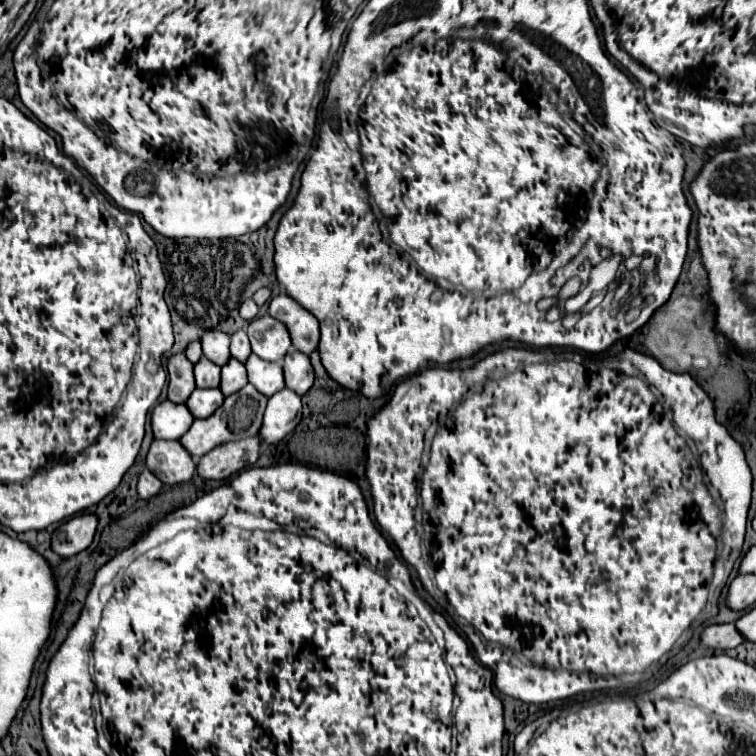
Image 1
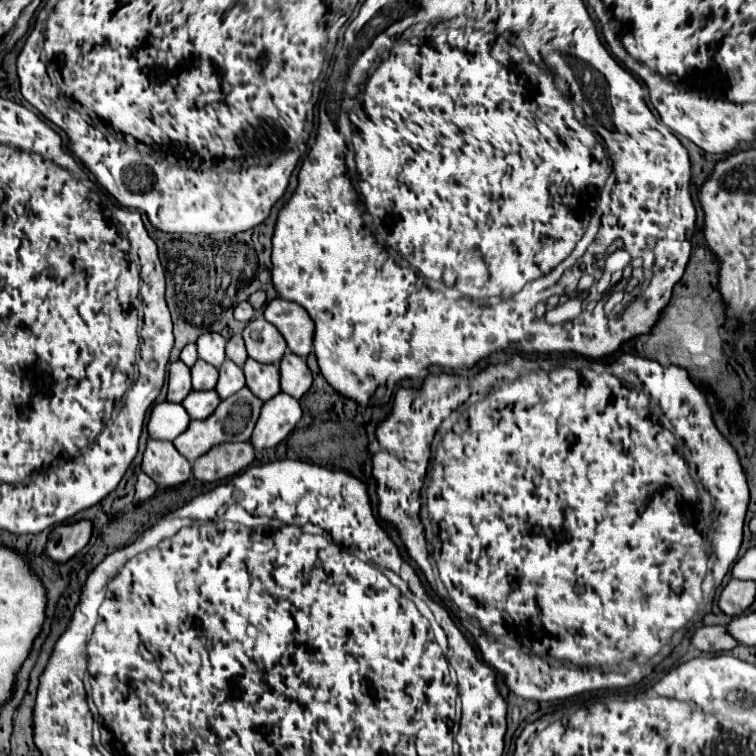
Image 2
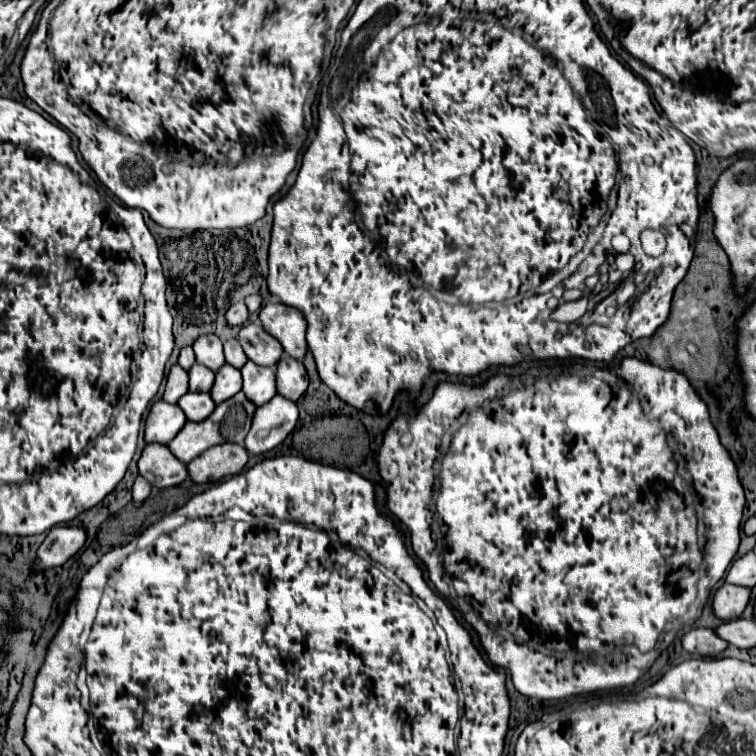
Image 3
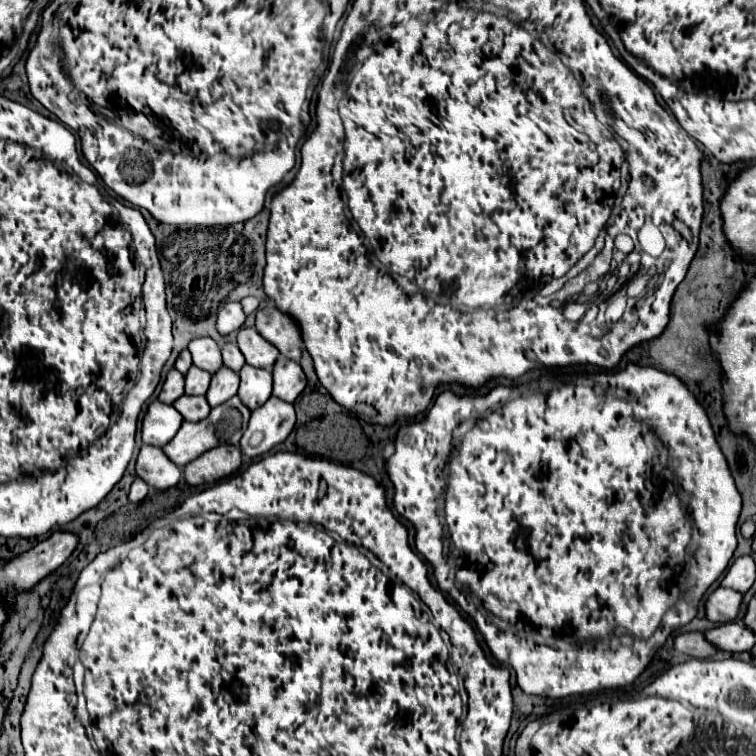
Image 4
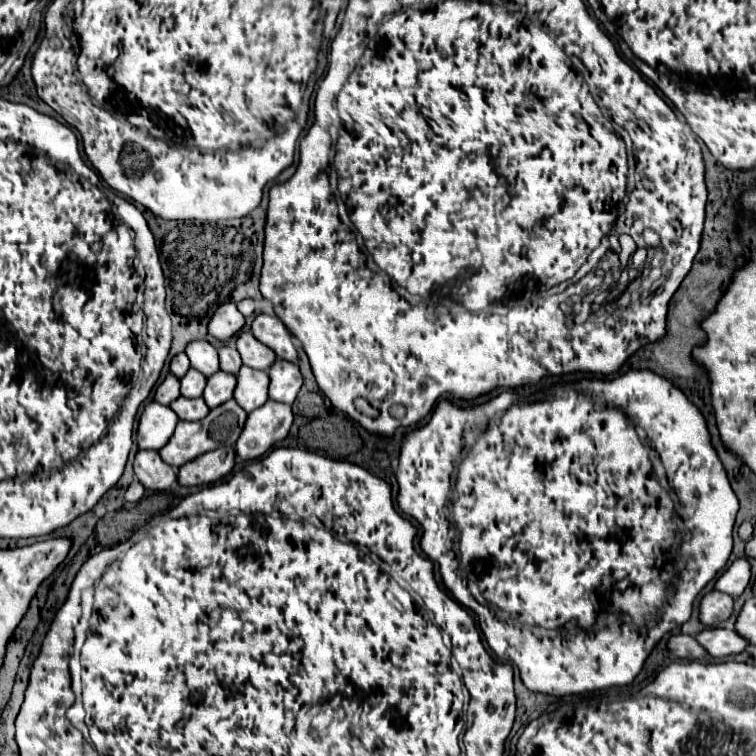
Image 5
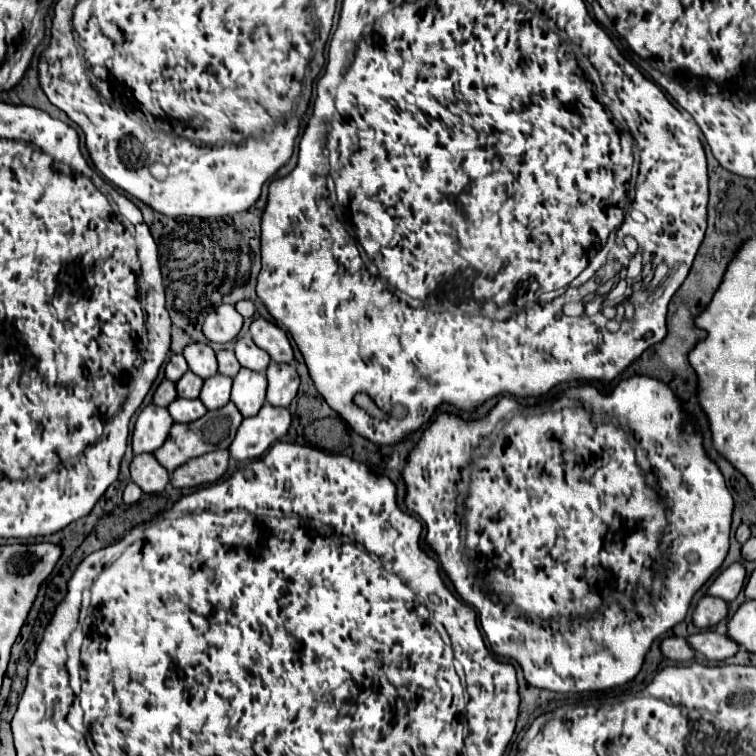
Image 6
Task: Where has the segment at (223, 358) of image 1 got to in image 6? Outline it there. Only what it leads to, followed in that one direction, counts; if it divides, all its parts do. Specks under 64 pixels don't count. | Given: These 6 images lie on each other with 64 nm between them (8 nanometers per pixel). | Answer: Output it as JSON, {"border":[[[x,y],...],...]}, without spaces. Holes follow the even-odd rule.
{"border":[[[192,342],[184,348],[184,358],[190,366],[190,370],[194,374],[198,374],[200,378],[210,378],[218,372],[218,362],[216,362],[216,354],[208,344],[202,342]]]}

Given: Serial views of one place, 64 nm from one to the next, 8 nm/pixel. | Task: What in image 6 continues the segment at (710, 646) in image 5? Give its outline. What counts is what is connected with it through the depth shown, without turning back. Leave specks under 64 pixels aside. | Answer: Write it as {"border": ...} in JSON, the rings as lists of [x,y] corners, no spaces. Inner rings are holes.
{"border":[[[716,630],[698,632],[688,636],[686,640],[696,652],[704,654],[708,660],[726,660],[734,656],[740,648],[736,642],[732,642],[732,638],[728,638],[728,634],[720,634]]]}

